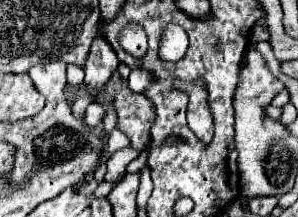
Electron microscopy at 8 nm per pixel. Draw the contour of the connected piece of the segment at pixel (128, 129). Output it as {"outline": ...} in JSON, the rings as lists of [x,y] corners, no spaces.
{"outline":[[[118,72],[102,86],[96,88],[96,100],[102,106],[114,106],[118,114],[116,128],[130,138],[130,146],[138,151],[148,148],[150,143],[150,129],[156,117],[152,100],[140,92],[132,92],[128,82],[120,78]]]}

